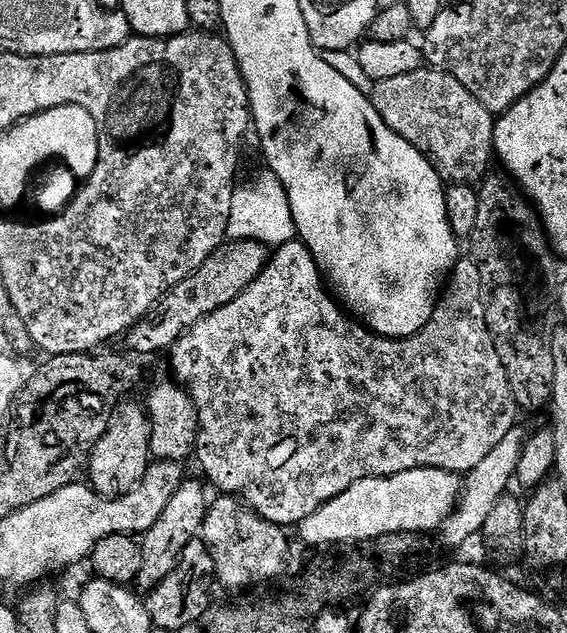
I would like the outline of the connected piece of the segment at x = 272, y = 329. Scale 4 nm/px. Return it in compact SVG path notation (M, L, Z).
M295 239L274 249L258 279L250 283L250 287L246 287L246 291L242 291L242 295L238 295L234 303L226 303L226 307L206 315L206 319L202 319L179 337L170 350L171 357L172 369L177 377L175 380L187 389L195 416L200 422L200 440L194 457L195 460L200 460L200 465L204 468L203 476L209 482L212 480L220 488L221 494L239 497L255 513L262 515L262 519L281 527L300 526L306 518L314 515L314 511L330 503L330 499L342 495L342 491L367 477L389 477L411 469L441 469L447 473L467 475L518 425L516 397L510 391L510 379L506 375L502 359L498 359L498 347L494 347L494 339L486 319L482 271L471 259L457 260L456 267L446 282L446 288L440 294L434 315L430 323L426 323L424 330L406 339L390 339L371 333L363 323L353 319L341 308L337 298L326 288L316 260L305 245Z

